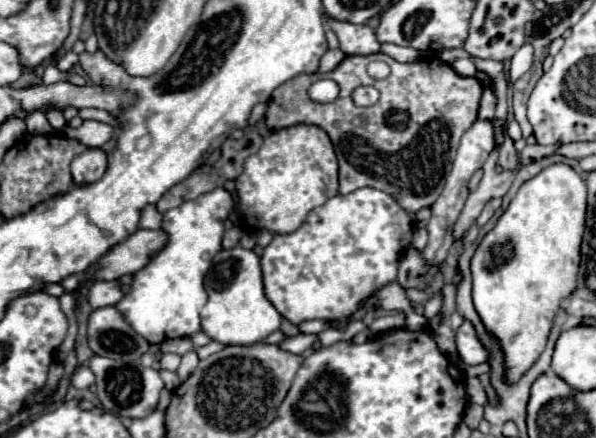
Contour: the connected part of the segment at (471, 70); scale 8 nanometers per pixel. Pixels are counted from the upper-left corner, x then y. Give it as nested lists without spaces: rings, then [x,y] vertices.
[[[457,59],[457,61],[453,63],[453,69],[455,69],[459,75],[463,75],[463,77],[473,77],[473,75],[477,73],[477,69],[475,69],[475,65],[473,65],[471,59]]]

